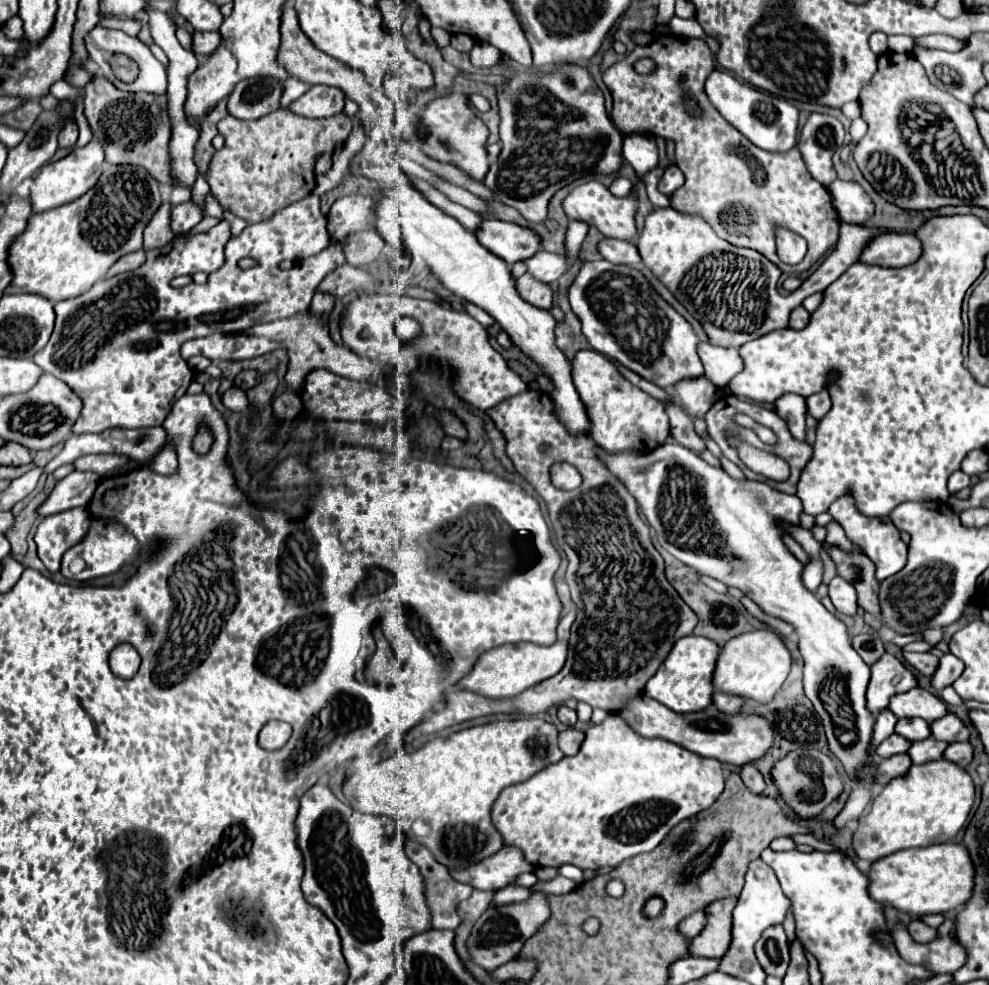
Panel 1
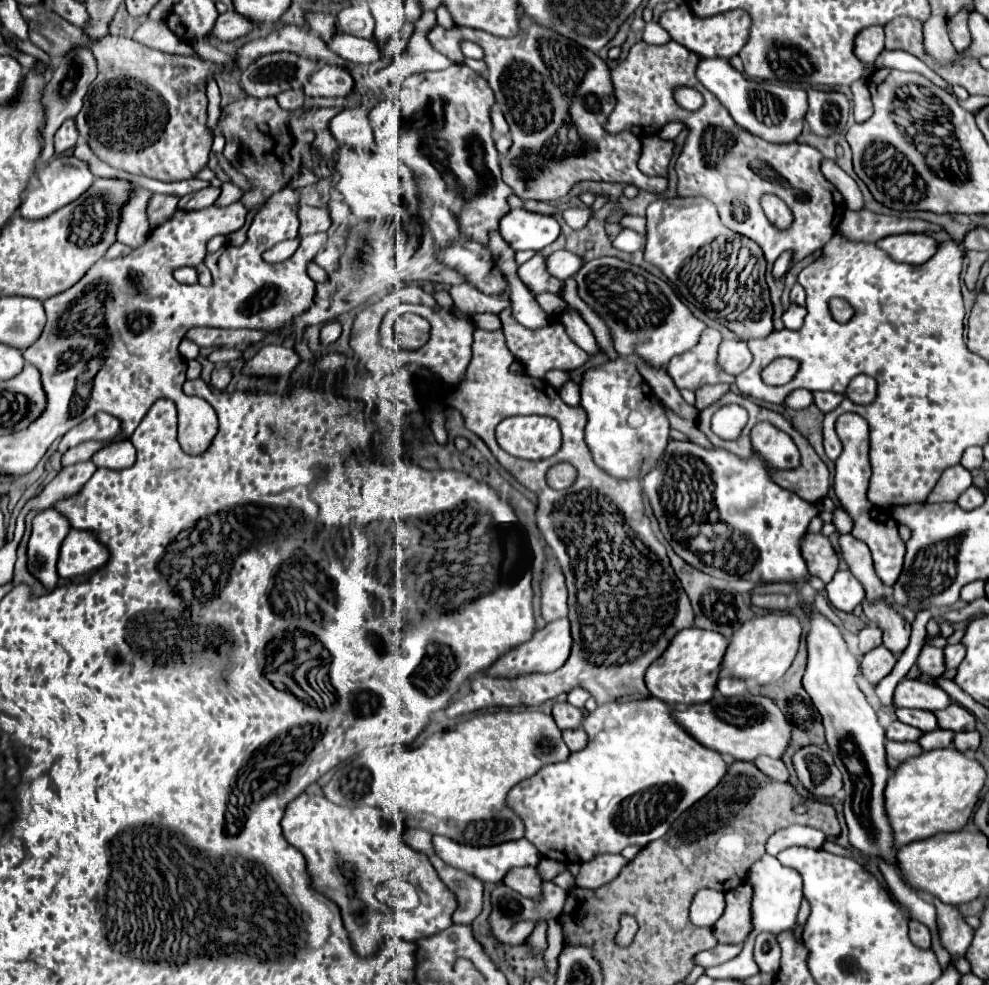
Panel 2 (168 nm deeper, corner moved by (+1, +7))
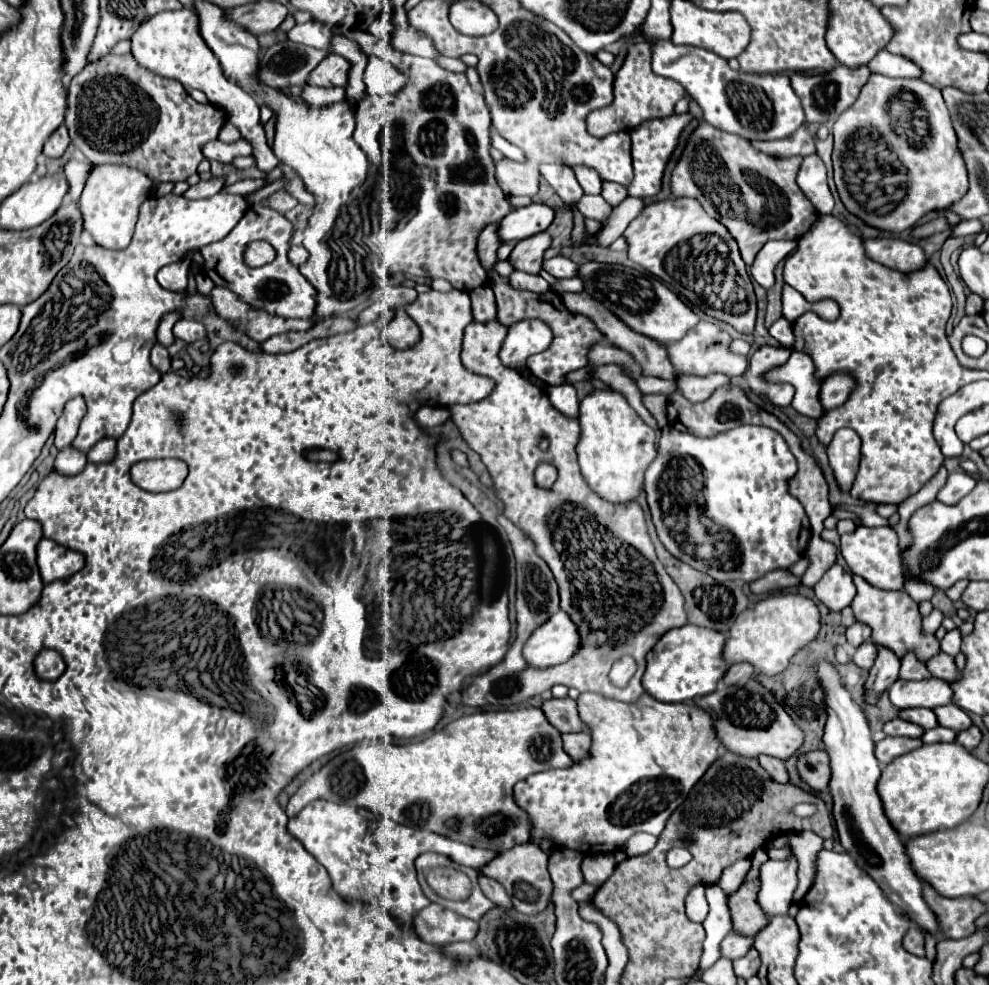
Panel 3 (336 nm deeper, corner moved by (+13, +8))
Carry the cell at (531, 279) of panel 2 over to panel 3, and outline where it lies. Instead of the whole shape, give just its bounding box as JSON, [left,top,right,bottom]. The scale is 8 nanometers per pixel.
[508,231,552,275]

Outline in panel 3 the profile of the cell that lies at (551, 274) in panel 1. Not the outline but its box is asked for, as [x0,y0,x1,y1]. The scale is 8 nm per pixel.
[544,257,578,279]

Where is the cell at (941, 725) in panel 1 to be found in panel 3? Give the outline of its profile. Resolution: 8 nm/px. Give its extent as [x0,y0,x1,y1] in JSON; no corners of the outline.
[936,703,972,731]

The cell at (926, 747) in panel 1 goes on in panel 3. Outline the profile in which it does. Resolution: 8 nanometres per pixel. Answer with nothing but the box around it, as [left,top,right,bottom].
[922,727,956,743]

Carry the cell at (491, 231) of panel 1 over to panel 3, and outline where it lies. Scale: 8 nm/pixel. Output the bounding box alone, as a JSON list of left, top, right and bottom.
[498,203,554,241]

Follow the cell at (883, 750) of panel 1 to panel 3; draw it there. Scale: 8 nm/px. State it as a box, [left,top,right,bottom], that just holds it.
[884,719,924,737]

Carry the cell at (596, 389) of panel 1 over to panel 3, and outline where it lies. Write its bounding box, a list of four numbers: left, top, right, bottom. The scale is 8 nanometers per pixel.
[578,389,656,505]

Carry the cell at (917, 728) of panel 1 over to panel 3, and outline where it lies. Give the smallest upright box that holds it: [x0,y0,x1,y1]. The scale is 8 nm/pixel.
[900,709,938,729]

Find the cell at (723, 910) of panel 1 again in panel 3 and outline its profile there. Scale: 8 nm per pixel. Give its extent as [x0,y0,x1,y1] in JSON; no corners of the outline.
[728,847,768,935]

